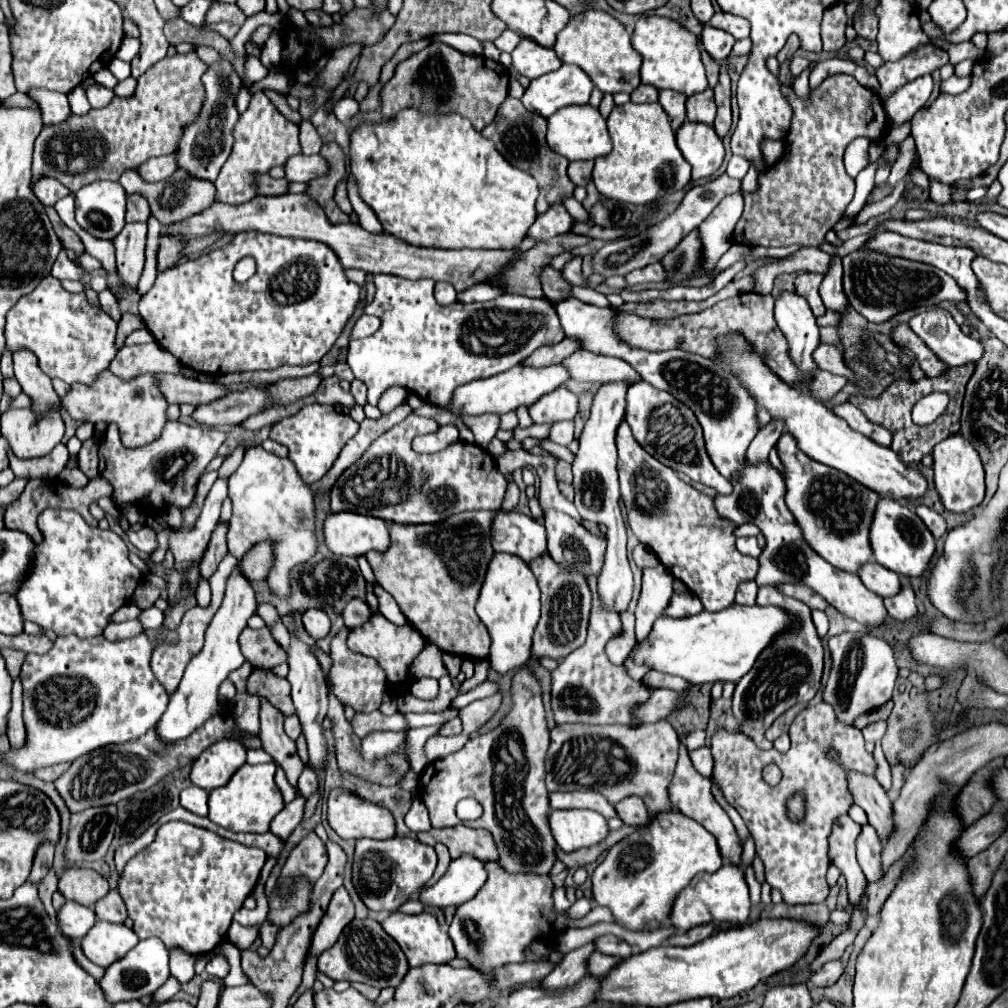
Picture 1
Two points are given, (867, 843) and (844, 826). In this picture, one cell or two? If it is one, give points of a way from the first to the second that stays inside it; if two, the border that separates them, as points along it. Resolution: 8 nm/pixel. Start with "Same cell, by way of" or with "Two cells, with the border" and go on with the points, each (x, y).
Two cells, with the border (862, 826), (860, 836), (856, 841), (857, 860), (860, 864), (861, 870), (864, 872), (865, 878), (869, 881), (869, 884)

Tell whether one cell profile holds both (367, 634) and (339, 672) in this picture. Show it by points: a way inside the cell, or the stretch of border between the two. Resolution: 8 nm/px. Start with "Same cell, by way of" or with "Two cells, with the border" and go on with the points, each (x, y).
Two cells, with the border (351, 629), (347, 640), (348, 647), (356, 653), (372, 657), (372, 659), (375, 659), (380, 664), (387, 677), (388, 691)

